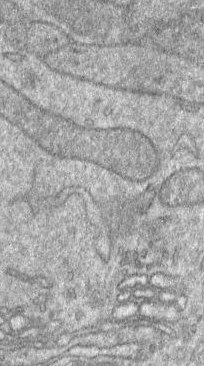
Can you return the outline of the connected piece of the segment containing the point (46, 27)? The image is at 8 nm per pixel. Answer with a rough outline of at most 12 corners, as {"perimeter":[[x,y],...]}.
{"perimeter":[[27,22],[26,50],[44,58],[71,39],[47,22]]}

